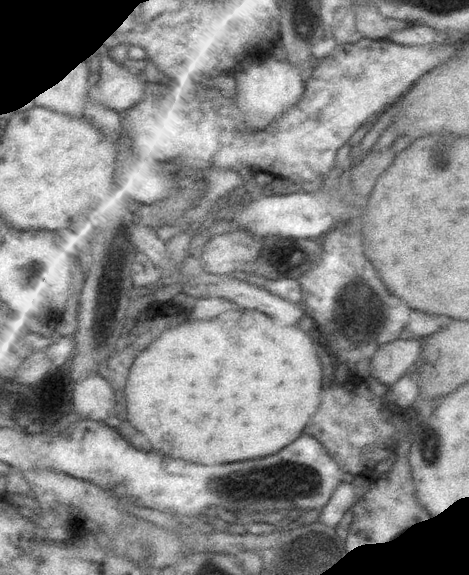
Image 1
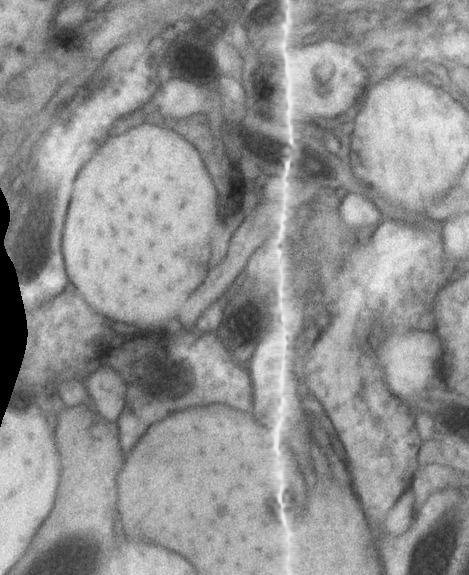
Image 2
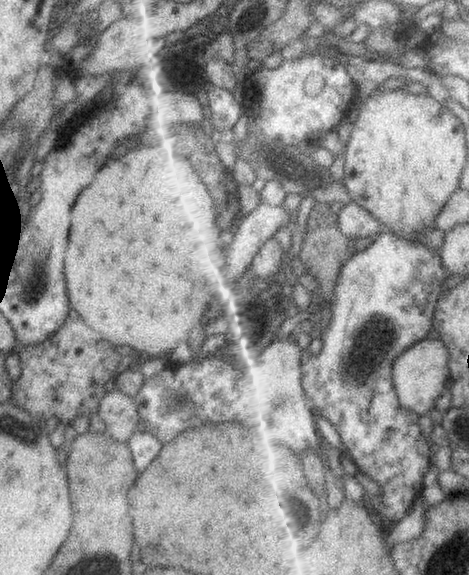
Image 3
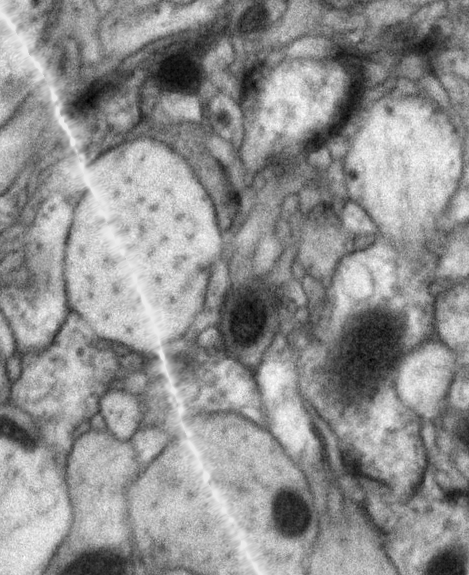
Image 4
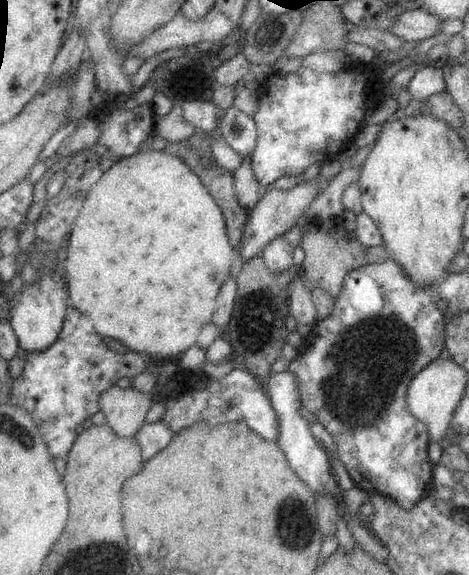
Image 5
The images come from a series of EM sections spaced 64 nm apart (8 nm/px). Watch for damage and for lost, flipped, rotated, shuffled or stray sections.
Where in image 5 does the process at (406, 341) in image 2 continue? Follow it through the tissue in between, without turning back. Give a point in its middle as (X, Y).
(434, 395)

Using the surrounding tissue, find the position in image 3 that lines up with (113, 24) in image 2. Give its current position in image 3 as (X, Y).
(103, 48)

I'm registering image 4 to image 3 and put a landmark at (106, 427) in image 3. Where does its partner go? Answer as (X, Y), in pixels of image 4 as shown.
(107, 426)

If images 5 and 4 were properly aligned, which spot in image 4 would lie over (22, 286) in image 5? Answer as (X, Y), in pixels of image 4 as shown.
(18, 289)

